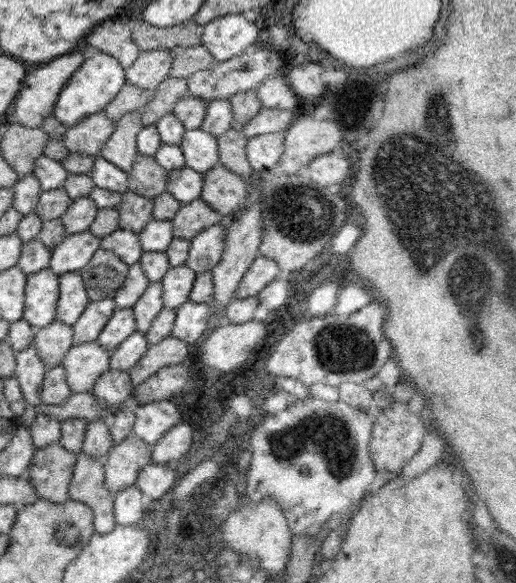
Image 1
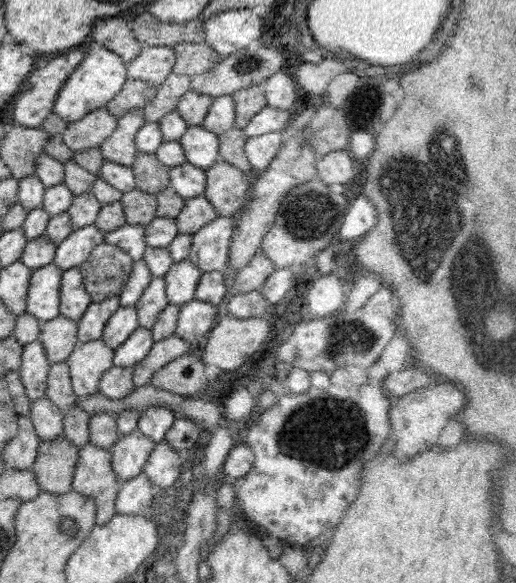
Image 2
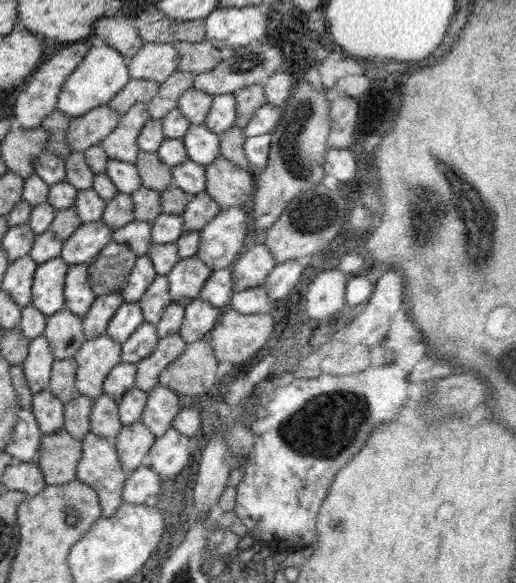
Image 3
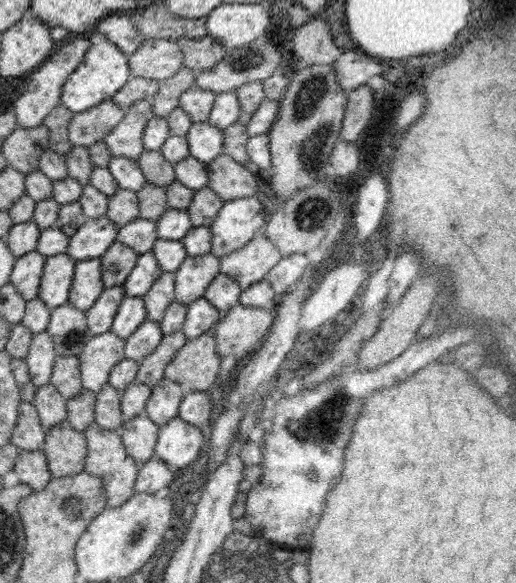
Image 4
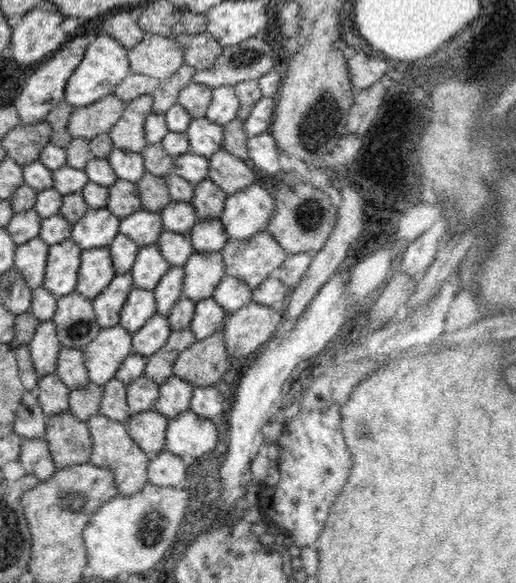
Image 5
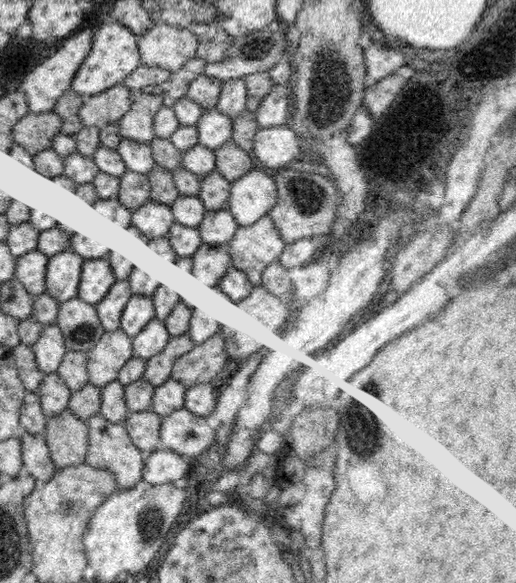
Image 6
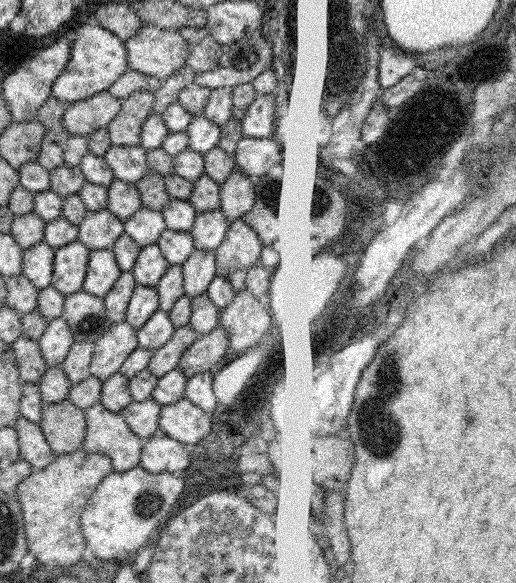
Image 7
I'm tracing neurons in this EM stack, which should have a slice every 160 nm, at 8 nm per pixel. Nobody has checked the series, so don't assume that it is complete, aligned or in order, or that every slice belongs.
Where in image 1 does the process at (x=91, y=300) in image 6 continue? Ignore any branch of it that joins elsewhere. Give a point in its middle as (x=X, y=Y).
(x=73, y=298)

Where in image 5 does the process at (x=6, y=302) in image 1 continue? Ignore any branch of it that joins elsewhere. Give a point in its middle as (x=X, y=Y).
(x=31, y=258)

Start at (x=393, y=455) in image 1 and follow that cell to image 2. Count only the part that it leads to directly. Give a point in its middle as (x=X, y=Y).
(x=417, y=419)

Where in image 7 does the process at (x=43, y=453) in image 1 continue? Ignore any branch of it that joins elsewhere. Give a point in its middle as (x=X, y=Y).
(x=63, y=423)

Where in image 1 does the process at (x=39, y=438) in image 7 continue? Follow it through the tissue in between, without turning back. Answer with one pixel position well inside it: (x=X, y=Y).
(x=13, y=492)

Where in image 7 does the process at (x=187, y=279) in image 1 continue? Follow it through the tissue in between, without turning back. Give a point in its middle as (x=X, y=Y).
(x=200, y=269)

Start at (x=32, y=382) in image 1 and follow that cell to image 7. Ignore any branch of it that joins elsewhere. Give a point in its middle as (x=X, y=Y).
(x=56, y=343)

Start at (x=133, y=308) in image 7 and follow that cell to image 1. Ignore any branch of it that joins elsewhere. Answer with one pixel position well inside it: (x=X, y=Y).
(x=122, y=323)

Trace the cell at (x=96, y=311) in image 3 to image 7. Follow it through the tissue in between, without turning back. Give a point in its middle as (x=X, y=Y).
(x=116, y=302)

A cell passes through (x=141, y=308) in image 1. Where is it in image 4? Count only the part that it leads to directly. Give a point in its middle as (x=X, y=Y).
(x=158, y=298)

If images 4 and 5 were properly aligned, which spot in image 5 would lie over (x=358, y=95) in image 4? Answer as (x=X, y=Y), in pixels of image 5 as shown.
(x=355, y=96)

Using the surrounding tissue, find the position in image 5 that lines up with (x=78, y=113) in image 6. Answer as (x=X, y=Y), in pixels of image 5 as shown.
(x=70, y=121)

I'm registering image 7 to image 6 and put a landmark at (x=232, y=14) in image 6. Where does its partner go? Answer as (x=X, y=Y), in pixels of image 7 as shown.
(x=221, y=26)

